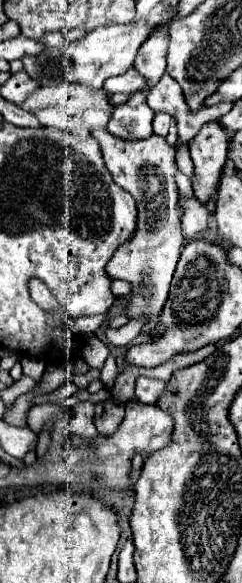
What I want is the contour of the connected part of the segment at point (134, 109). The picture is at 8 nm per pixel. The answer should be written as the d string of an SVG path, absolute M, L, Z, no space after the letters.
M144 89L140 93L132 93L126 103L118 105L112 111L108 131L114 135L120 135L120 137L130 137L130 139L150 137L154 111L146 103L148 93L150 93L150 89Z

